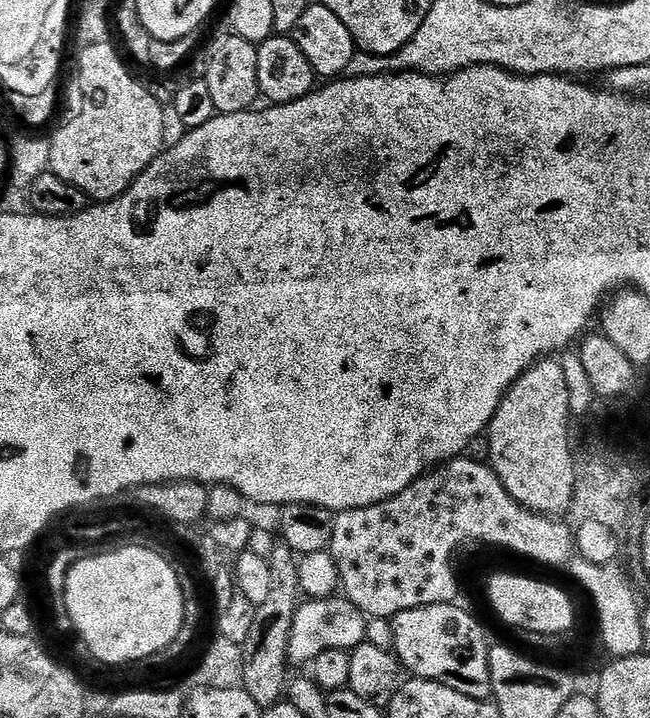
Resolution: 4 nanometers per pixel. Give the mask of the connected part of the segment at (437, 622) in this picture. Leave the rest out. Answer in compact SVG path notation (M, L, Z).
M455 603L422 606L414 610L406 610L402 614L393 616L394 651L397 660L405 669L408 668L413 677L422 680L436 680L440 684L458 690L458 694L466 694L475 700L487 700L492 694L492 679L490 678L490 662L488 650L490 641L484 633L484 628L464 608L456 608Z

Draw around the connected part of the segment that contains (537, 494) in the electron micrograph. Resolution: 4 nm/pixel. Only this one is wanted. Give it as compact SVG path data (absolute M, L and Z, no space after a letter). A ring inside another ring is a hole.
M545 358L537 360L536 363L531 364L521 376L512 383L510 391L504 395L503 400L500 401L498 410L494 414L494 418L488 423L486 429L486 437L488 436L488 456L490 466L498 474L498 478L502 482L502 486L506 486L506 490L512 497L521 504L524 508L529 508L531 512L539 512L545 516L553 518L559 517L560 512L567 513L572 506L572 499L575 498L575 458L574 458L574 445L568 441L568 420L572 412L570 410L570 396L567 393L566 379L563 374L563 368L560 365L559 359Z

